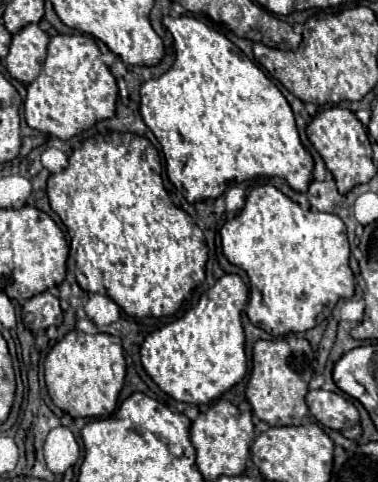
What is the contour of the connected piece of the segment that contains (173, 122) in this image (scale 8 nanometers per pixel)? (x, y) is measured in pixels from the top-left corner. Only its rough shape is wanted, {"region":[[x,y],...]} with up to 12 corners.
{"region":[[165,16],[175,62],[141,86],[189,204],[313,158],[291,106],[233,42]]}

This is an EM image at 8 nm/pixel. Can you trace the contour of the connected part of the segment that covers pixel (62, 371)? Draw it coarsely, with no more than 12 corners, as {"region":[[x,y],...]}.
{"region":[[69,332],[45,358],[47,392],[73,418],[115,412],[121,338]]}

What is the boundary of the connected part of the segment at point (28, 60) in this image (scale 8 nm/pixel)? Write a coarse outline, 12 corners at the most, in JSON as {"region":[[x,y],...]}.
{"region":[[37,24],[17,32],[5,58],[11,78],[39,76],[49,36]]}

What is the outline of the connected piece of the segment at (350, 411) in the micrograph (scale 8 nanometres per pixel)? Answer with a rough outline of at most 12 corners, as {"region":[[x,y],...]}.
{"region":[[311,390],[309,412],[331,430],[359,422],[355,404],[335,392]]}

